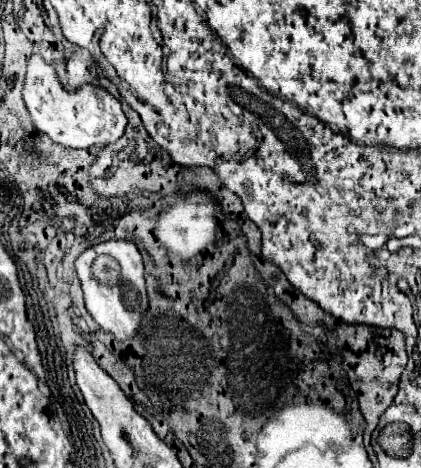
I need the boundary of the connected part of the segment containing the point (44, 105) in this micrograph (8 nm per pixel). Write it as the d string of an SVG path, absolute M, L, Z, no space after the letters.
M34 54L28 62L24 100L36 128L48 134L54 142L68 148L90 148L108 146L122 138L126 128L126 114L118 98L114 98L106 88L84 84L84 88L66 90L56 76L56 70L40 56Z

